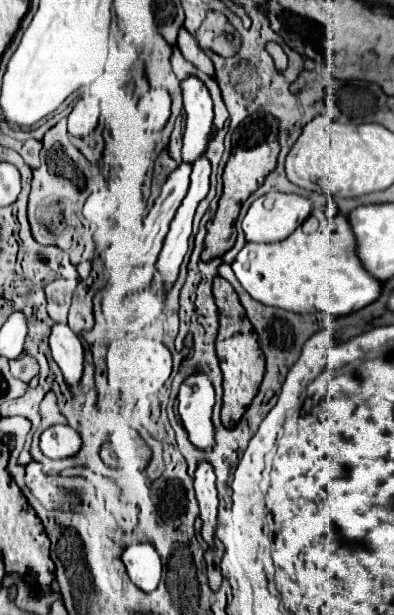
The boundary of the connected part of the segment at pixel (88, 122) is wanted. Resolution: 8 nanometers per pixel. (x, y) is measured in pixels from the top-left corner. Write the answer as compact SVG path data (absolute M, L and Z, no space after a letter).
M90 94L80 96L80 100L76 102L74 110L68 116L68 134L76 138L90 136L90 132L98 126L98 116L100 116L98 100Z

